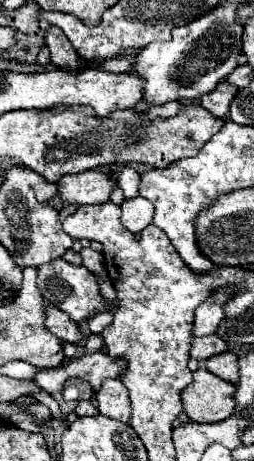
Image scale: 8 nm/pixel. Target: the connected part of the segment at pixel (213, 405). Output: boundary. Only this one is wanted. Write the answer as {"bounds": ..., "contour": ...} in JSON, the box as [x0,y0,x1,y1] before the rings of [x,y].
{"bounds":[184,368,236,422],"contour":[[[206,368],[194,372],[194,382],[184,388],[184,412],[194,422],[220,422],[234,414],[236,386],[226,382]]]}

